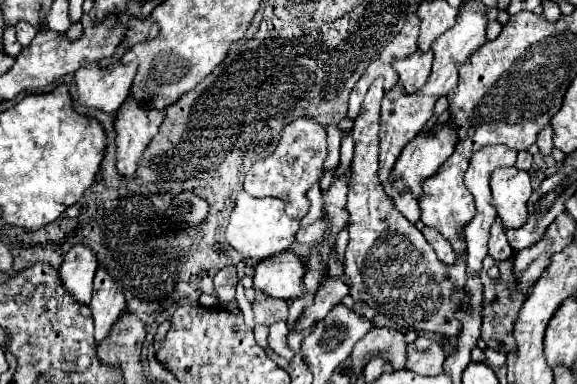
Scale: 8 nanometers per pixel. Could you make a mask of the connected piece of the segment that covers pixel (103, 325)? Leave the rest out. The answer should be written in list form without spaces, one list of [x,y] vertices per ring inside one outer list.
[[[104,266],[98,268],[94,278],[94,296],[90,302],[90,310],[96,326],[96,342],[106,338],[120,312],[126,310],[122,288],[108,276],[108,270]]]

